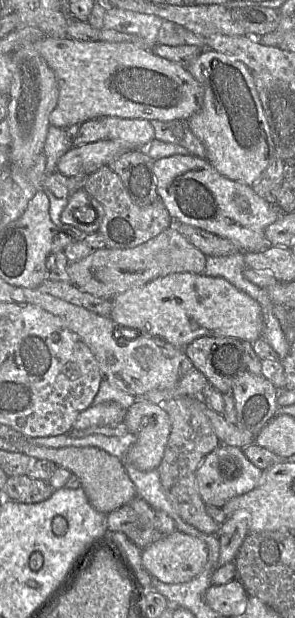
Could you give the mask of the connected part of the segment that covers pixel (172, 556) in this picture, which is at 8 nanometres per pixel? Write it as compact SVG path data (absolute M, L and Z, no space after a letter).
M175 531L142 550L144 569L166 584L186 583L204 568L208 550L196 537Z

